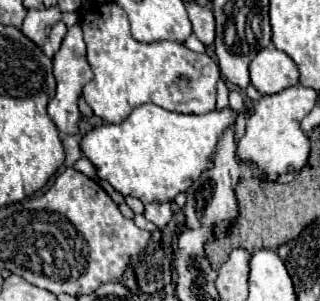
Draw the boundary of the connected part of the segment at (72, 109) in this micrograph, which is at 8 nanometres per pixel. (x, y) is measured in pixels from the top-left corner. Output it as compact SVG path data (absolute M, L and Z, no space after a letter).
M78 24L68 28L68 34L62 40L62 46L54 56L54 76L56 76L58 88L56 88L56 96L48 104L48 116L54 120L56 128L62 134L76 134L78 132L78 122L82 118L82 114L78 110L78 98L82 96L82 88L94 78L92 68L86 60L86 44L82 40L82 28Z

